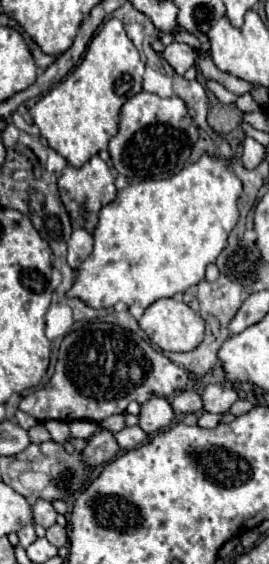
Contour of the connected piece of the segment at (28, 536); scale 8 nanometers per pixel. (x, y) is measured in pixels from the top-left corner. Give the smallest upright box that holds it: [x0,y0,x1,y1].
[18,524,38,548]

